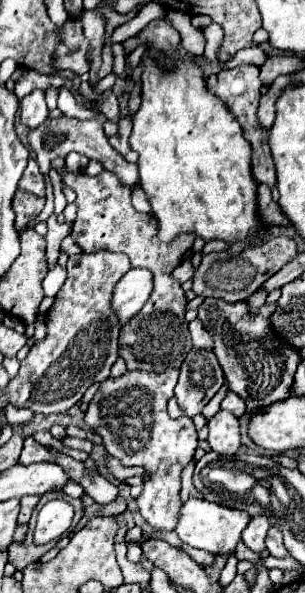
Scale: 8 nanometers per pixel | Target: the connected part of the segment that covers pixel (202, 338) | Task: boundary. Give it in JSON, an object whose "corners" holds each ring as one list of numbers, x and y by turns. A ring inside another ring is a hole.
{"corners":[[200,319,190,321,190,335,192,335,192,345,196,349,212,349,212,337,208,335]]}

